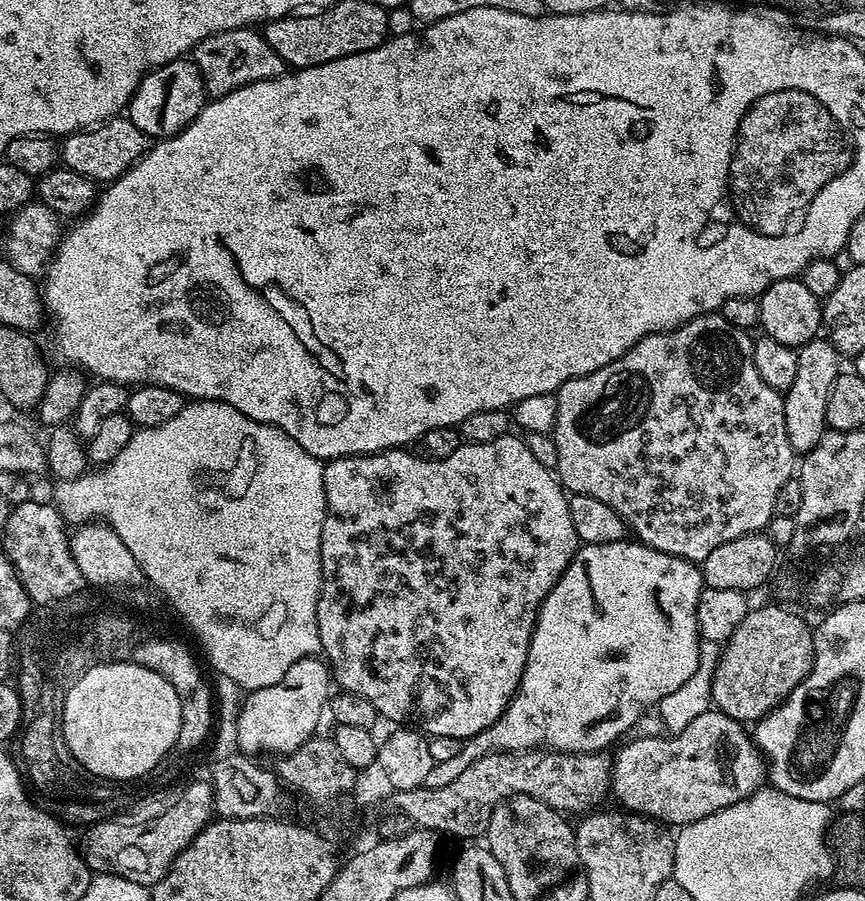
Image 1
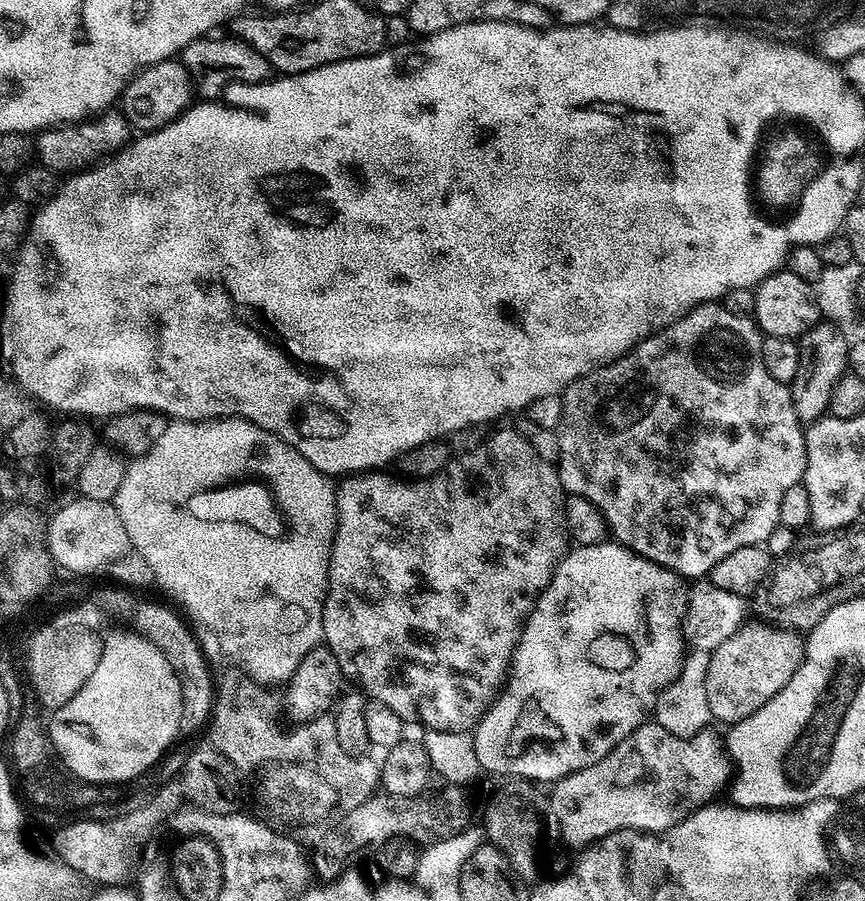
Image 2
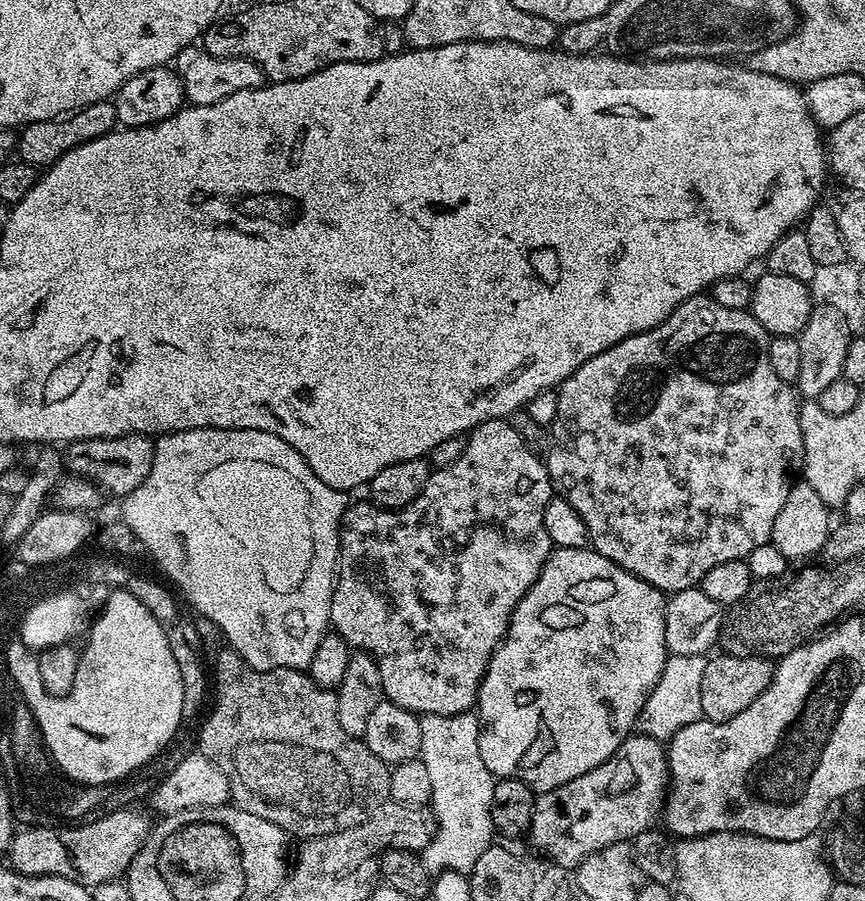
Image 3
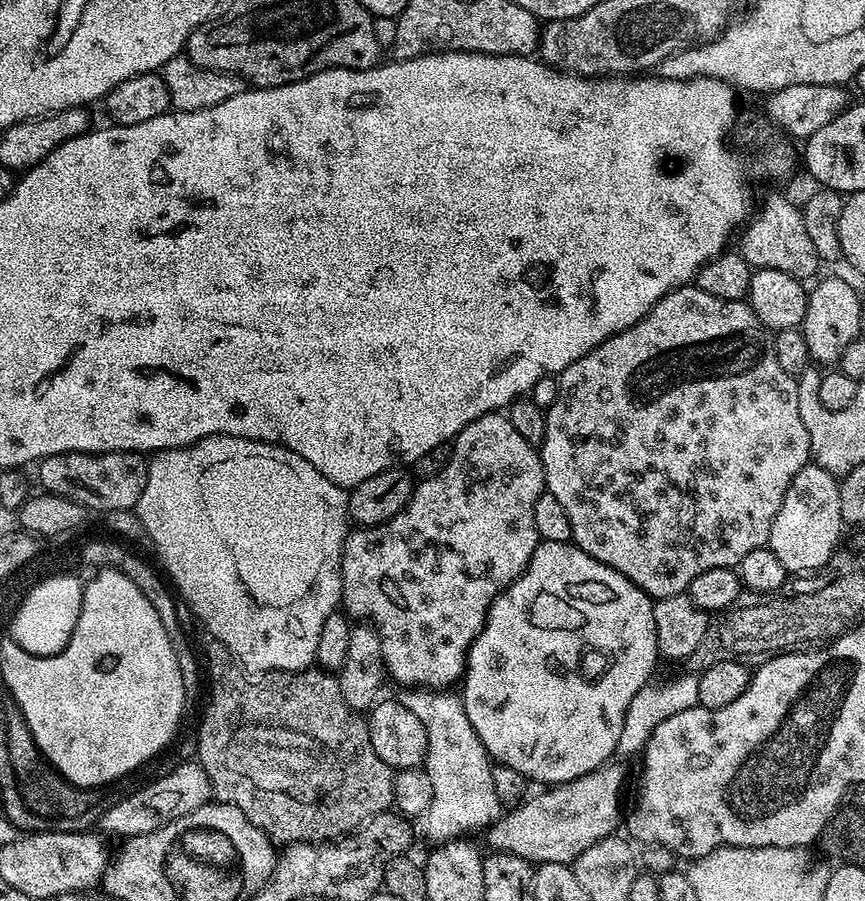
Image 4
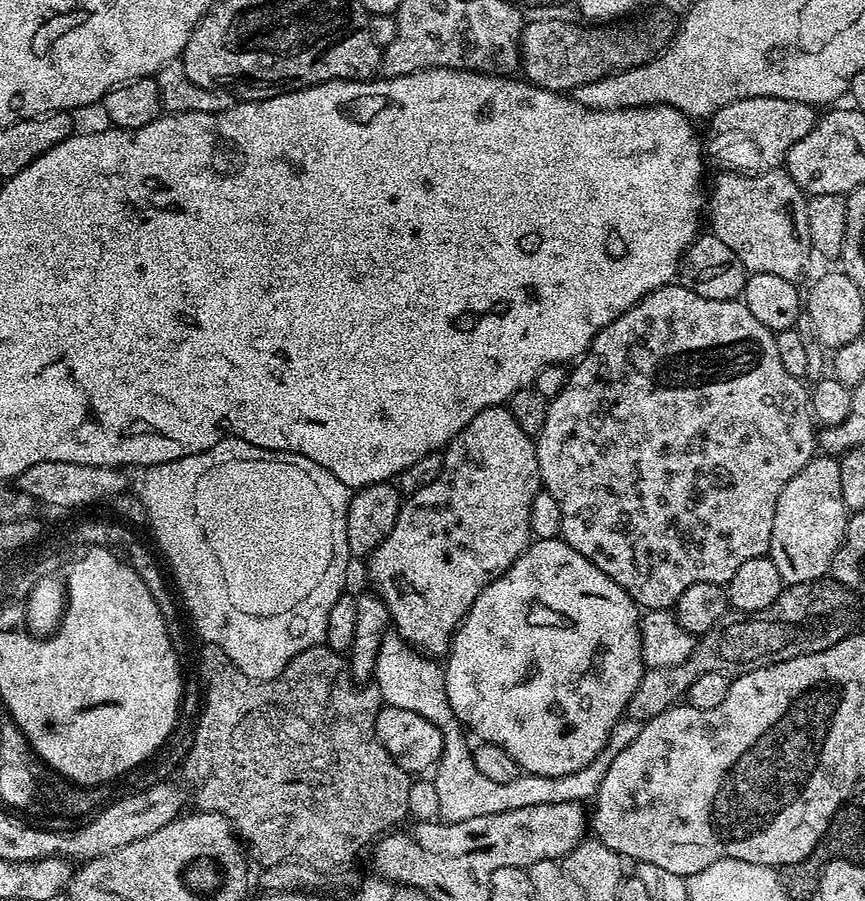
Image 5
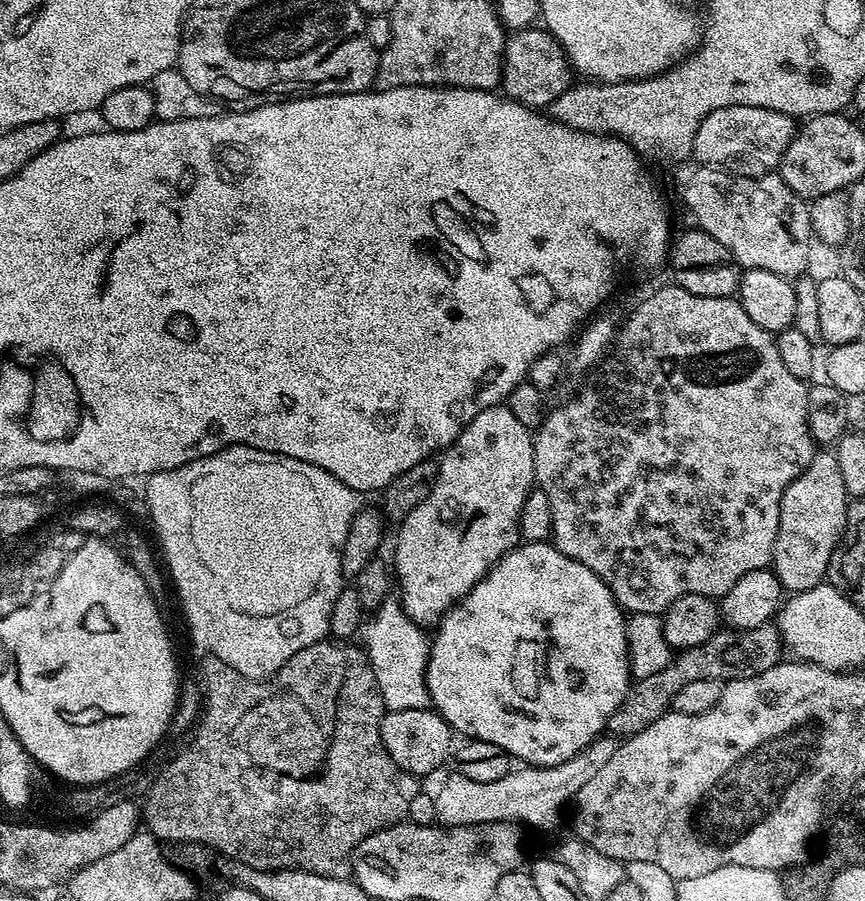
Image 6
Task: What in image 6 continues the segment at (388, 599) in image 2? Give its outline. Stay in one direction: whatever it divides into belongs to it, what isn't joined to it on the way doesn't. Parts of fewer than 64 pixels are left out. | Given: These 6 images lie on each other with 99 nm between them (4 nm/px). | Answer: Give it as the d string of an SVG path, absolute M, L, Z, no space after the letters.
M499 403L490 406L486 410L482 410L482 414L478 414L471 420L462 430L462 434L458 434L456 441L452 443L449 448L444 449L438 460L436 481L430 490L430 494L422 503L414 506L414 510L410 510L410 514L406 514L403 520L399 521L397 528L400 529L396 532L396 549L392 552L392 558L390 557L390 568L394 573L394 584L395 587L396 584L400 587L398 599L400 603L404 605L404 613L406 613L415 624L421 626L429 626L428 624L432 624L431 626L439 625L444 615L446 615L507 552L511 552L513 548L521 543L520 515L522 514L522 506L536 484L533 439L534 436L530 429L522 426L522 422L518 422L518 418L514 418L514 414L510 414L508 407L503 403Z

